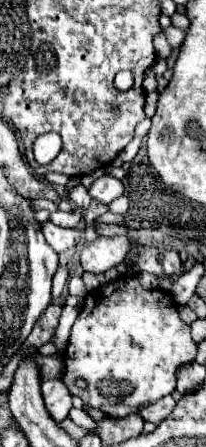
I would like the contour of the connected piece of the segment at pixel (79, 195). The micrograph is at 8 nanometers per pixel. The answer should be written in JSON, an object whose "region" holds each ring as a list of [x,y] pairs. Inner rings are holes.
{"region":[[[74,185],[74,187],[70,187],[70,191],[68,191],[68,197],[70,197],[70,201],[76,205],[76,207],[80,207],[80,209],[88,209],[88,203],[90,203],[90,193],[88,193],[88,189],[84,187],[84,185]]]}

